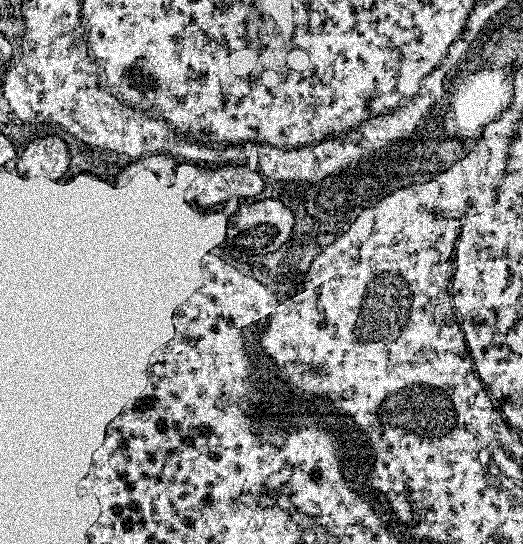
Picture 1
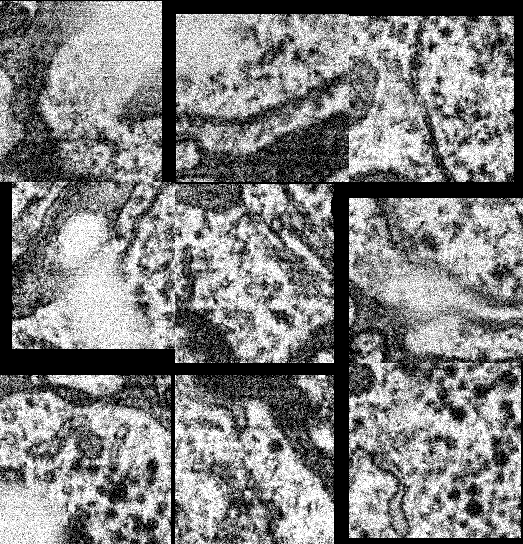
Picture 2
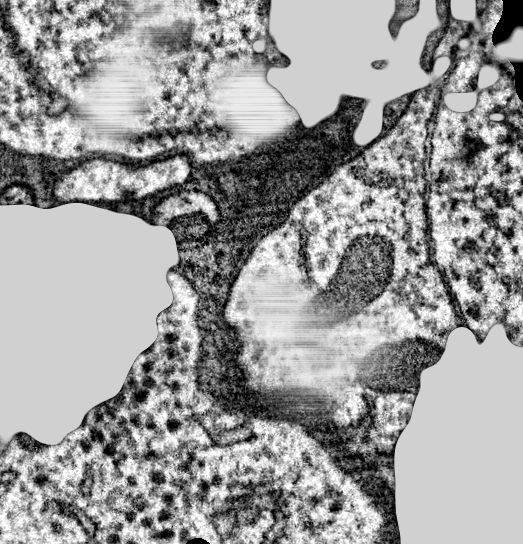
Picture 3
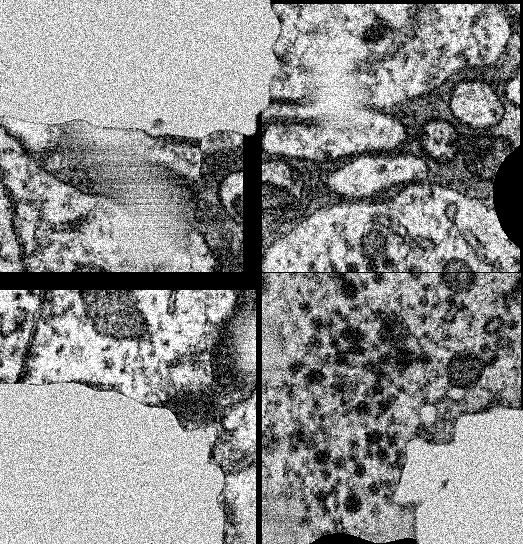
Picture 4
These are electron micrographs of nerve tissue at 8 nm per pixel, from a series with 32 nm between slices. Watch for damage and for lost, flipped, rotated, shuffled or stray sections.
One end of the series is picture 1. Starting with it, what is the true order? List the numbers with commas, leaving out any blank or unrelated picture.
1, 4, 2, 3

